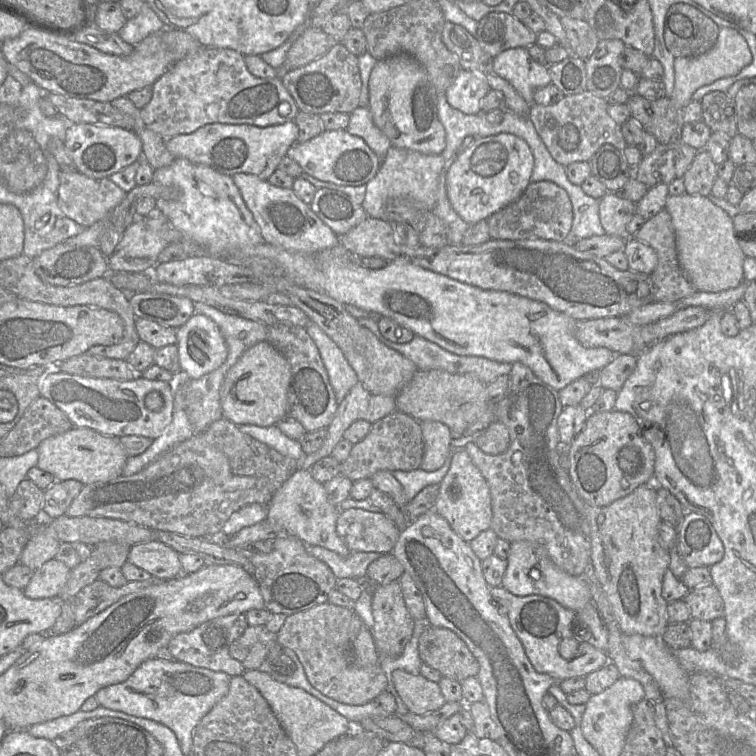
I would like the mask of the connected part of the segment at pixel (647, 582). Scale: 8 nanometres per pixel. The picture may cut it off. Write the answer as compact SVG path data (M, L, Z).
M645 484L630 494L608 506L586 505L586 515L590 523L591 564L595 578L603 589L612 613L622 633L660 637L668 623L668 602L662 597L662 583L665 571L669 567L669 549L661 546L658 540L658 527L662 522L657 506L657 485Z

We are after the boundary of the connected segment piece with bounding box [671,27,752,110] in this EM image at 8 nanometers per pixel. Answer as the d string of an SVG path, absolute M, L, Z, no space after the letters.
M738 27L720 28L715 46L698 57L676 58L674 60L674 90L671 96L674 104L683 109L691 100L693 93L701 86L718 79L734 76L752 61L752 54Z

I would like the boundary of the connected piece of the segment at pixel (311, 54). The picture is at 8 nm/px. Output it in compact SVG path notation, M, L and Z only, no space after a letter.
M309 26L288 50L284 65L287 71L302 67L326 54L336 43L322 28Z

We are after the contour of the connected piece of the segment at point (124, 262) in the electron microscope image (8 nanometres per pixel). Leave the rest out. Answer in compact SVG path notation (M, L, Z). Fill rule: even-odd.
M138 217L127 226L113 254L107 257L109 271L151 271L167 245L167 241L150 230L144 219Z

